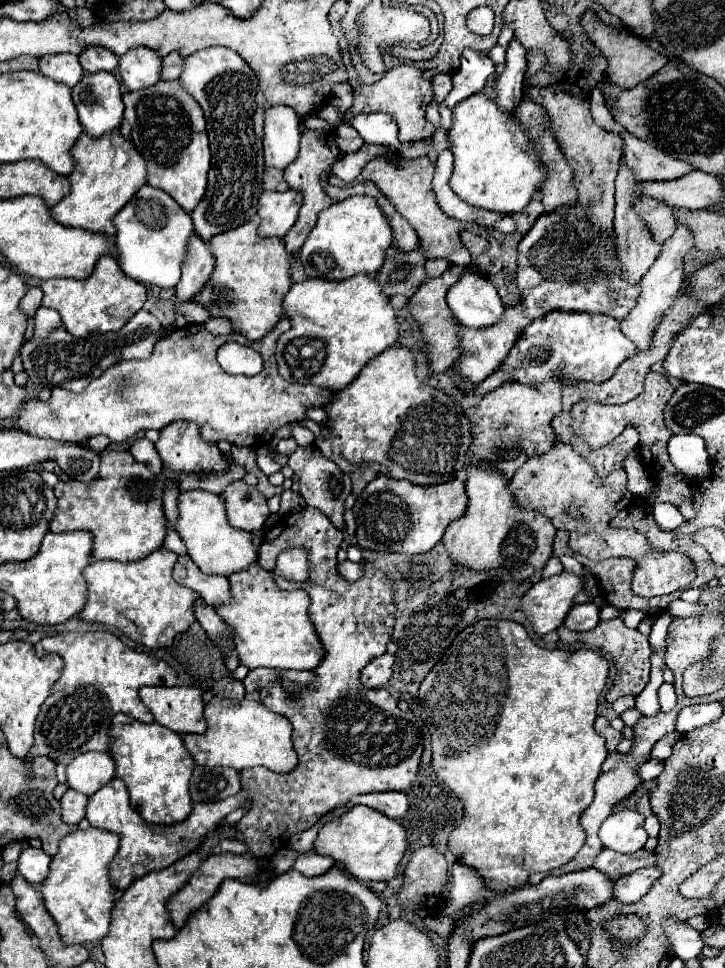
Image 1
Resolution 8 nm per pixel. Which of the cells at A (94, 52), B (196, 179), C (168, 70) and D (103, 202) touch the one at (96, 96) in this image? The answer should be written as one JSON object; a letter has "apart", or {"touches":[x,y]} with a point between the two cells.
{"A":{"touches":[97,71]},"B":{"touches":[124,106]},"C":"apart","D":{"touches":[101,135]}}

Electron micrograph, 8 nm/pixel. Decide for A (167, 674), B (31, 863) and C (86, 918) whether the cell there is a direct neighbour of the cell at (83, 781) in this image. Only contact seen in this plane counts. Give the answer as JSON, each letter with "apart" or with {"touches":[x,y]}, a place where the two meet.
{"A":{"touches":[84,752]},"B":"apart","C":"apart"}

